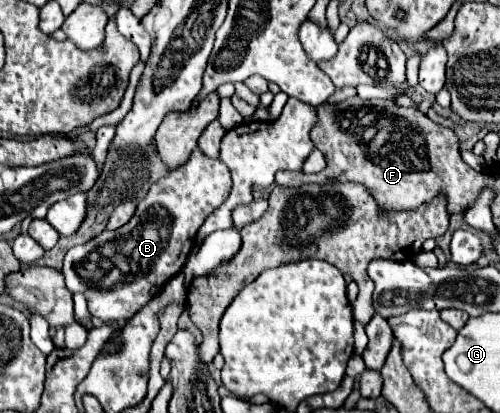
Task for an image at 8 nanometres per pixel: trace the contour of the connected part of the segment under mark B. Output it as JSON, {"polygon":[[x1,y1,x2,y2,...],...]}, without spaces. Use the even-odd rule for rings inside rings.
{"polygon":[[197,147,185,165,179,165,151,185,125,227,103,231,95,239,67,251,61,269,67,289,71,293,83,293,89,313,105,323,133,317,137,309,147,305,183,269,199,227,227,199,229,189,229,169,219,159,203,155],[167,189,173,193,167,193]]}

